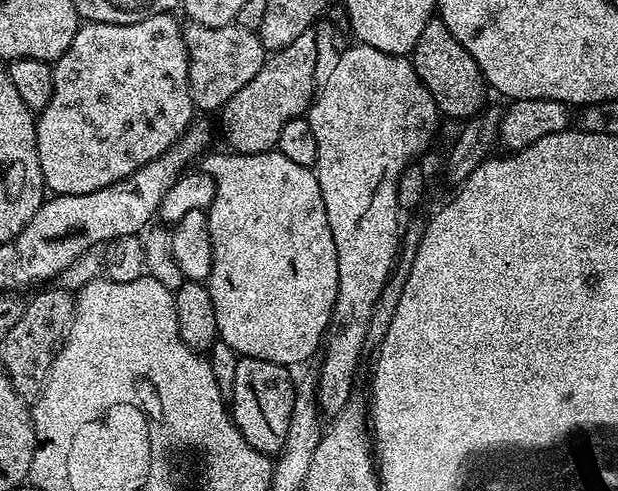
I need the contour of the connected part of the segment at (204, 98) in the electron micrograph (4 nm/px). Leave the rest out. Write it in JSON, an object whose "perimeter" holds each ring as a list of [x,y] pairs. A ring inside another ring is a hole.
{"perimeter":[[[192,23],[184,26],[185,46],[189,56],[189,94],[193,100],[194,110],[220,110],[228,103],[231,95],[239,91],[263,67],[267,51],[261,46],[260,36],[254,30],[244,29],[238,25],[223,27],[203,27]]]}

